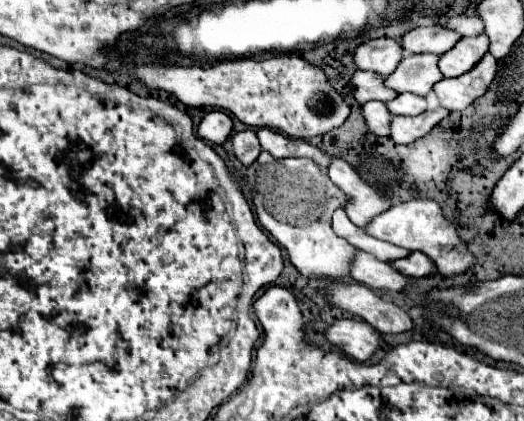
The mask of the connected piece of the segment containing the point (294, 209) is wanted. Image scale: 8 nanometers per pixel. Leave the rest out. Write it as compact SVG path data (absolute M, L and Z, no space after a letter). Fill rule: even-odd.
M261 151L257 161L247 167L247 183L251 183L253 189L267 183L265 213L257 213L257 219L263 229L287 249L289 261L301 275L335 279L349 273L349 261L355 249L331 229L331 215L337 207L343 207L345 195L329 181L327 173L311 159L275 159L267 151Z

